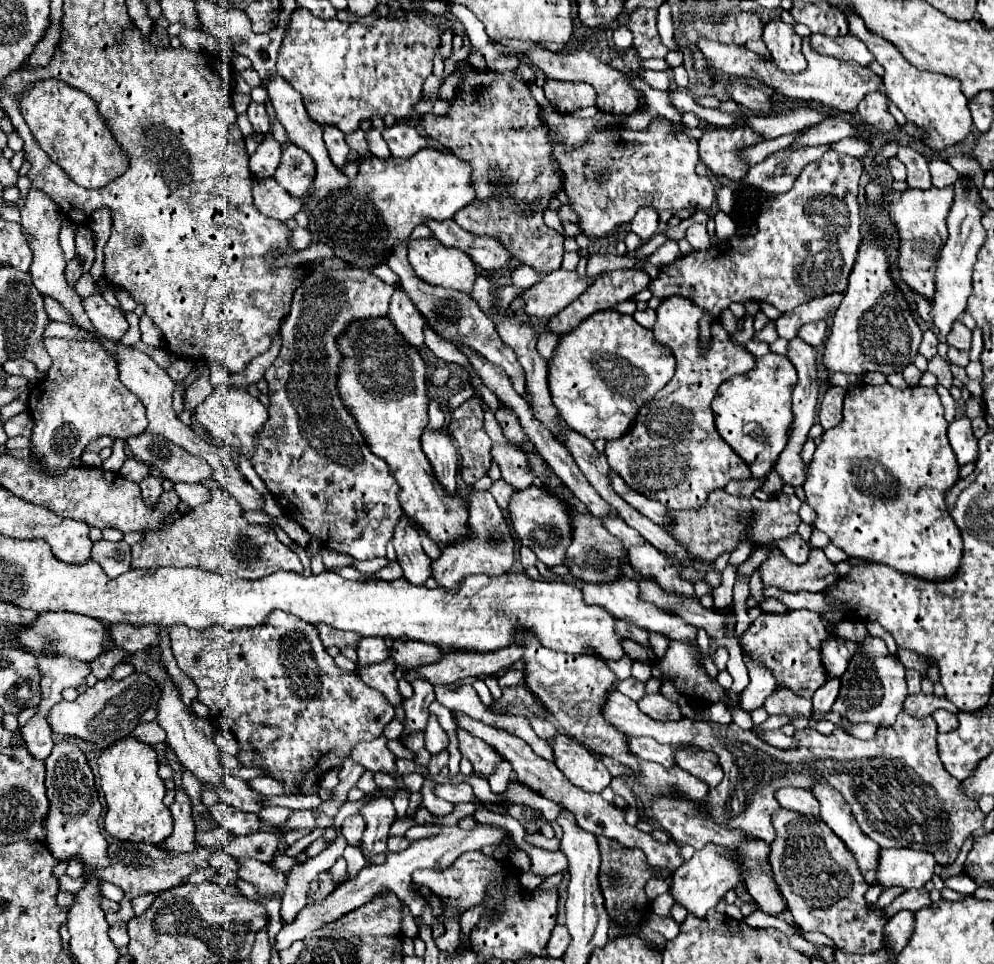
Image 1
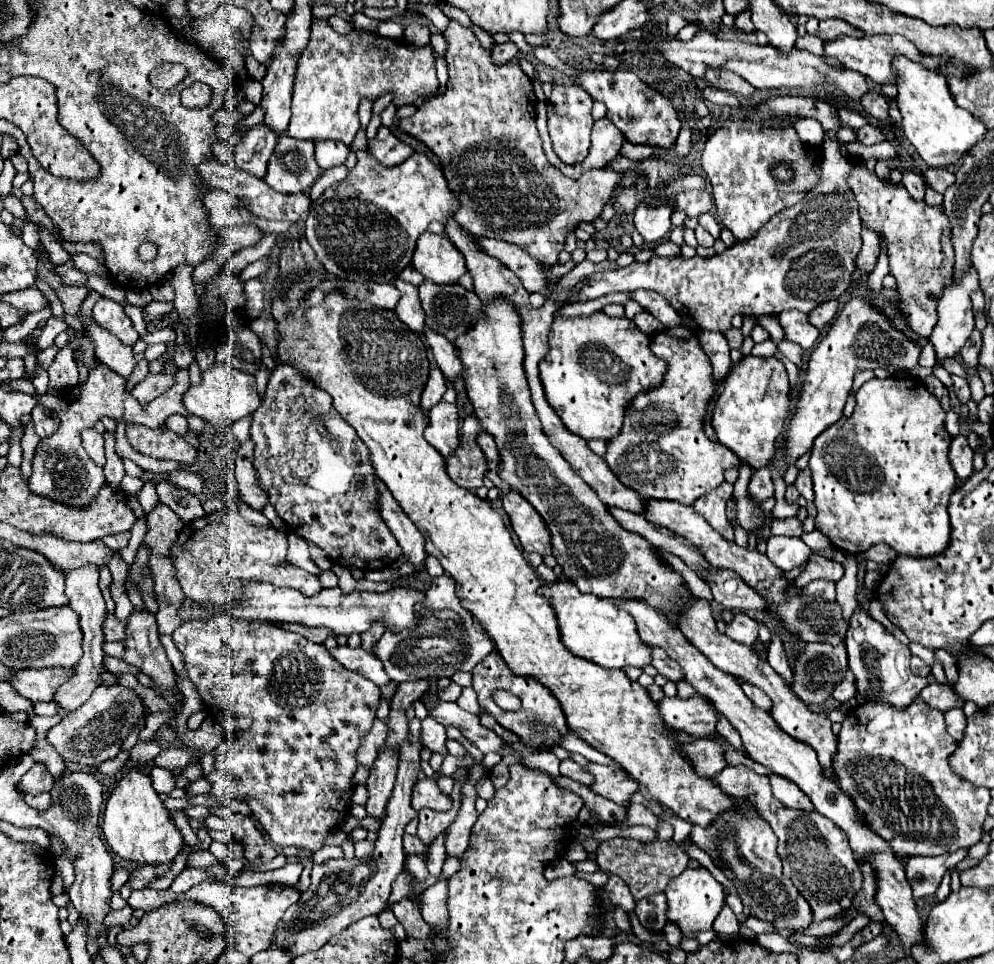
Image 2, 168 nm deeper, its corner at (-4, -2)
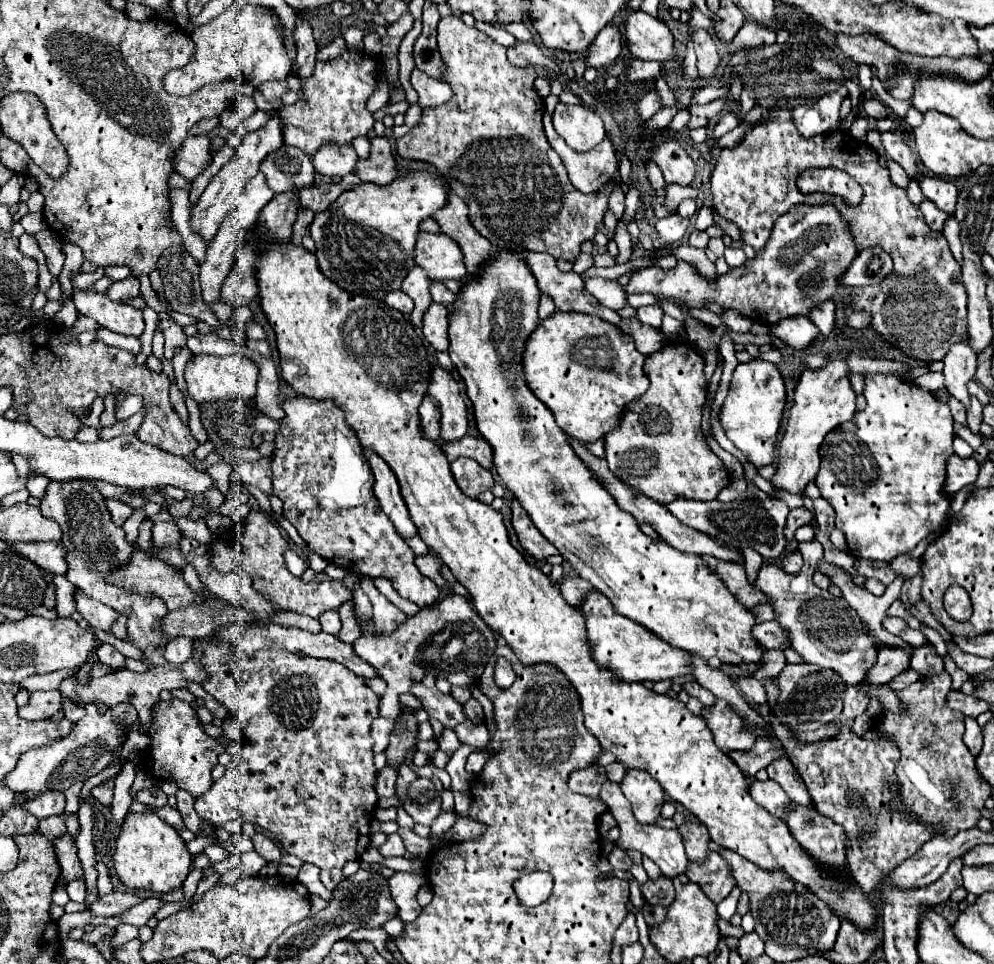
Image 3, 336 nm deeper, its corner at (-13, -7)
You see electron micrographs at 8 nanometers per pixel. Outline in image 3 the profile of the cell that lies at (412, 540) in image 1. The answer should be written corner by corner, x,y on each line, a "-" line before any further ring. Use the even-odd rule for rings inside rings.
363,448
365,458
369,460
369,466
373,470
375,476
375,484
373,484
373,492
383,508
383,512
391,518
395,530
399,532
399,536
403,538
411,538
417,534
413,520
409,518
407,512
407,504
401,498
401,490
399,490
399,482
393,474
393,470
387,466
387,462
383,462
381,456
375,454
375,450
371,448

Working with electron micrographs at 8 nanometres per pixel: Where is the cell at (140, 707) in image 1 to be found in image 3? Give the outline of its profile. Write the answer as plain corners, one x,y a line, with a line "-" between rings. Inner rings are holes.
85,704
85,710
87,710
85,718
81,718
75,724
75,730
67,738
61,738
59,742
55,742
51,746
41,746
41,748
29,750
27,754
23,754
23,758
19,758
15,770
3,778
1,784
11,788
15,794
19,794
23,798
25,806
31,798
35,798
41,792
47,792
47,790
65,792
75,782
85,782
91,776
99,774
103,768
107,768
113,762
113,756
109,750
113,750
113,748
121,750
119,734
127,732
123,726
115,726
115,720
121,720
125,724
133,724
137,720
133,706
127,706
127,704
111,706
109,712
105,712
105,714
101,714
95,704

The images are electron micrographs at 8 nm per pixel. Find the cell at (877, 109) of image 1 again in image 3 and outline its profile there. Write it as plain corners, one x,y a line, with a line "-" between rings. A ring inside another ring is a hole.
869,98
869,100
863,104
863,108
865,108
865,112
867,112
869,118
875,118
875,120
887,118
887,108
885,108
879,100
875,100
875,98

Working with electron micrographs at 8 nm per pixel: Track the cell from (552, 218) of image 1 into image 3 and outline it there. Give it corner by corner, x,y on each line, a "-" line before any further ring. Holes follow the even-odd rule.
581,254
581,256
575,260
575,264
573,264
573,272
583,274
583,272
587,272
591,266
593,266
593,256
591,256
591,254

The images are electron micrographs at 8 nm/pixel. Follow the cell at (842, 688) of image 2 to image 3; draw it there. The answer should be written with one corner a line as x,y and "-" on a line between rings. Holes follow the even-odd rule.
883,642
879,650
877,668
871,670
871,682
891,682
895,676
909,670
909,664
911,654
907,654
901,646
887,646
887,642

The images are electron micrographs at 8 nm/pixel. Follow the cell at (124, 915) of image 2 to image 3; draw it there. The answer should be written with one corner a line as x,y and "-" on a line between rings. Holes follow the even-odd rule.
97,926
97,928
93,928
91,932
87,932
87,934
83,934
83,938
81,938
81,942
91,942
91,944
97,944
105,934
111,934
113,932
113,928
109,928
109,926

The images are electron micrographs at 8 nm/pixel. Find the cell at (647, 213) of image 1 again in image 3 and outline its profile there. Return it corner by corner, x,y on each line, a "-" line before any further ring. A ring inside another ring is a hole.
669,216
669,218
661,218
657,220
655,228
659,232
659,240
657,240
657,246
659,248
669,248
677,242
681,242
689,230
689,220
687,218
681,218
681,216

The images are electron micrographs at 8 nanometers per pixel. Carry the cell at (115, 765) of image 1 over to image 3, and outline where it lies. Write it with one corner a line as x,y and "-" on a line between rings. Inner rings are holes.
127,814
127,820
123,822
117,836
113,866
125,888
167,894
183,888
183,882
191,870
191,854
175,828
161,820
157,814

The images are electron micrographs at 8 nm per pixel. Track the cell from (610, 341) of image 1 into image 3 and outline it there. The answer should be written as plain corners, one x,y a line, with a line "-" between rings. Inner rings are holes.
553,312
549,318
541,320
539,328
525,342
521,362
527,386
543,404
549,406
559,428
585,444
603,438
603,434
615,428
623,406
641,396
649,386
647,376
643,374
645,358
635,350
631,338
627,338
627,334
617,326
579,312

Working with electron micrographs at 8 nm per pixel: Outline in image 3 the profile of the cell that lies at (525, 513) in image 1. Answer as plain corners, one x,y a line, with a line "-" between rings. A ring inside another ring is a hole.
513,500
511,510
513,510
513,528
517,532
519,544
527,554
531,554
537,560
545,560
551,554
559,554
559,550
555,550
555,546
547,542
547,538
543,538
543,534
533,526
529,514
519,506
517,500

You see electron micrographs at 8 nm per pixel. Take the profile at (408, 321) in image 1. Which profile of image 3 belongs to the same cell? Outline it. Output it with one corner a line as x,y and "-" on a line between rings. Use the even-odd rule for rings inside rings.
415,266
403,280
403,292
407,292
415,302
415,310
411,312
411,324
417,328
421,328
423,314
427,312
427,306
433,302
431,294
429,294
429,284
431,284
431,280
429,280
427,272
419,266

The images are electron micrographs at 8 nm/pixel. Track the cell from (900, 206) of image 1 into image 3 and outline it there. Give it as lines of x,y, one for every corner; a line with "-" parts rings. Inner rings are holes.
773,108
767,122
751,128
737,146
725,148
721,152
717,166
711,174
713,206
717,208
717,212
723,218
737,224
737,228
743,234
743,242
753,246
755,252
759,252
765,248
775,220
781,214
789,212
793,206
797,206
797,204
829,204
829,202
835,204
835,208
839,208
839,214
843,216
843,222
847,222
847,226
851,230
857,252
871,248
871,246
879,246
893,258
893,272
883,282
879,282
875,286
853,288
853,292
851,292
853,310
855,312
871,310
871,316
873,316
871,328
875,330
875,334
879,334
893,348
899,348
905,356
925,362
925,364
933,364
937,360
943,360
953,344
963,342
967,338
967,294
965,294
965,286
961,282
961,266
953,258
943,234
933,232
925,224
921,210
915,208
907,200
903,190
895,188
889,182
889,172
887,172
887,168
879,166
877,158
879,158
877,152
867,142
855,140
849,132
845,132
841,128
829,130
815,138
803,138
793,124
791,108
-
811,166
831,166
831,168
845,170
849,176
855,178
855,182
861,184
863,202
859,206
851,208
841,198
831,196
831,194
819,194
819,192
807,194
807,196
801,194
795,180
803,168
811,168

